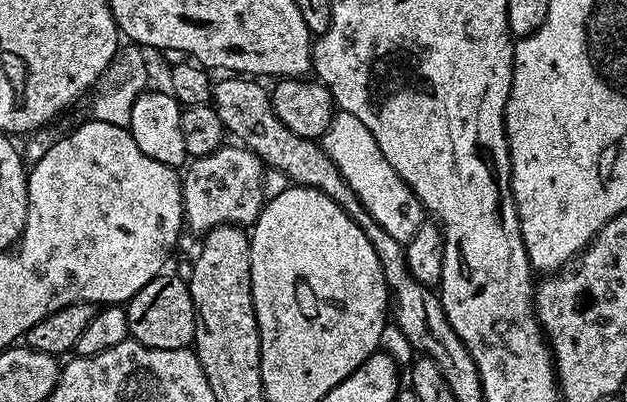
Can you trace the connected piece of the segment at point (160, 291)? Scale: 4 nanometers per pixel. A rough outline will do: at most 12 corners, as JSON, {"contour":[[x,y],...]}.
{"contour":[[162,272],[127,303],[129,337],[188,349],[197,315],[183,276]]}

